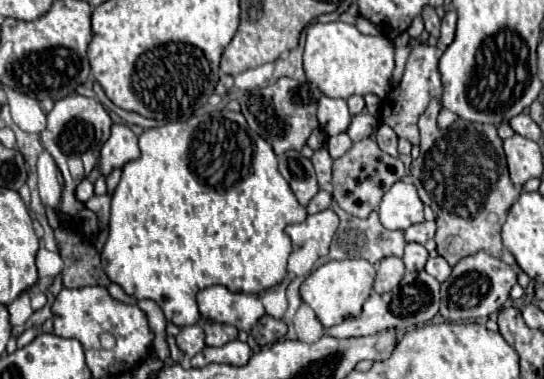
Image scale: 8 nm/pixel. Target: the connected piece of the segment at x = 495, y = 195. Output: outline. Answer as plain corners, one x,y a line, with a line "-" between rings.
433,98
419,118
421,154
411,162
411,178
423,204
437,210
437,252
455,266
461,258
475,252
487,252
505,264
515,264
515,258
501,242
501,226
509,208
519,198
517,188
509,180
503,142
493,124
475,124
455,120
447,130
437,128
439,98

